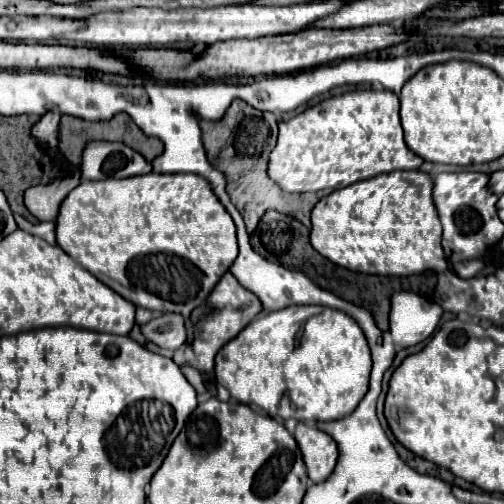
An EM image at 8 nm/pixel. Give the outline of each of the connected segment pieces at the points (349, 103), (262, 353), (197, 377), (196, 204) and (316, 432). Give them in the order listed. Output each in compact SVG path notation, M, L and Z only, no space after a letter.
M350 91L340 97L330 97L304 113L282 121L278 143L270 153L270 179L288 193L306 193L320 189L342 189L356 181L364 181L390 171L412 171L422 165L422 159L412 153L402 137L398 95L392 91Z
M292 305L256 317L236 339L228 341L218 353L214 363L216 383L230 391L230 397L244 405L256 405L274 419L298 421L332 421L350 415L368 391L372 359L368 341L358 323L338 311L320 305Z
M182 367L182 373L184 377L190 381L190 385L198 391L198 393L204 393L206 387L204 387L204 381L202 381L202 375L198 371L192 371L192 367Z
M148 173L148 175L138 175L138 177L128 177L128 179L102 179L102 181L82 181L76 189L68 193L68 199L64 199L60 207L60 215L56 217L56 243L60 245L62 251L66 251L78 265L82 265L86 271L96 275L104 285L108 285L112 291L122 295L126 301L134 303L136 307L144 307L150 311L162 311L162 313L180 313L188 317L194 309L202 307L212 291L212 287L220 281L220 277L230 269L238 255L238 243L236 243L236 227L232 223L232 217L228 211L224 211L224 205L216 199L210 183L202 179L200 175L192 173Z
M298 423L294 431L294 439L302 451L302 459L306 465L306 473L314 483L324 481L336 467L338 447L330 435L324 431Z

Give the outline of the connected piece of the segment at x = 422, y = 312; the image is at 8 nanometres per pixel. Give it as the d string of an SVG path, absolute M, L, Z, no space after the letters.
M394 293L390 299L390 335L396 349L412 347L428 339L438 327L442 307L416 293Z

